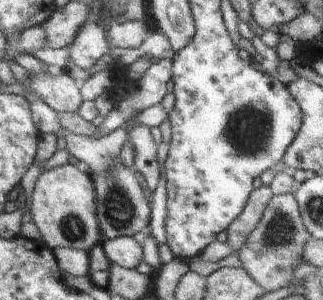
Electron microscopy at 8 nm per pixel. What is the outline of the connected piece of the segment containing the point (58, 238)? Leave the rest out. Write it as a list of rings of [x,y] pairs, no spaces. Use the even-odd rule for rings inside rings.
[[[74,160],[43,171],[33,194],[32,215],[51,249],[80,249],[90,252],[104,241],[98,216],[98,193],[92,173],[82,172]]]

